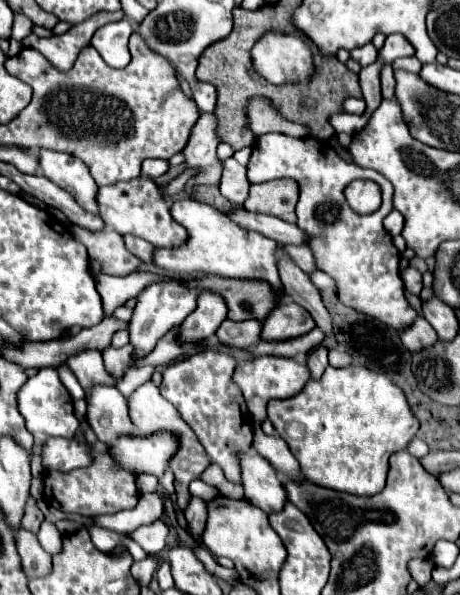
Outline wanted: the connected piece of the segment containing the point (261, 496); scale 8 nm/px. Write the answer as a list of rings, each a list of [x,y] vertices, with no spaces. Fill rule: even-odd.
[[[255,451],[237,453],[243,477],[245,499],[261,507],[265,513],[275,513],[285,505],[285,487],[273,465]]]

